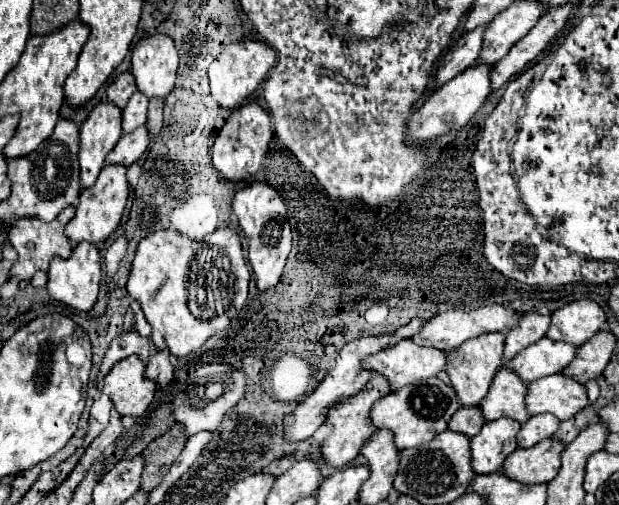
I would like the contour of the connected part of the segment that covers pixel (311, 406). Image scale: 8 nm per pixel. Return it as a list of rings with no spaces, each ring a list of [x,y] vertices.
[[[415,317],[415,319],[411,319],[407,325],[399,327],[399,329],[393,331],[393,333],[385,333],[385,335],[377,335],[377,337],[361,337],[361,339],[349,341],[349,343],[341,349],[341,353],[339,353],[339,357],[337,357],[337,361],[335,361],[335,367],[327,373],[327,377],[321,381],[321,385],[319,385],[303,403],[299,403],[297,409],[293,411],[291,419],[285,421],[285,435],[287,435],[287,439],[289,439],[289,441],[309,439],[309,437],[315,433],[315,429],[325,421],[325,415],[329,413],[329,407],[333,407],[333,405],[339,403],[341,399],[349,399],[349,397],[357,395],[357,391],[361,391],[361,389],[365,387],[365,383],[375,375],[375,371],[363,369],[363,361],[365,361],[367,357],[375,355],[377,351],[387,349],[391,337],[399,337],[399,339],[411,337],[411,335],[415,335],[417,331],[421,331],[423,325],[425,325],[425,319]]]

